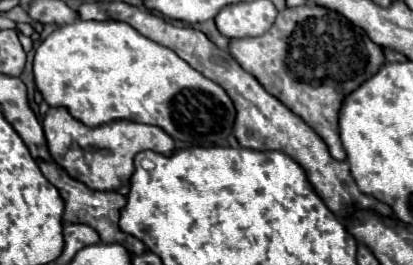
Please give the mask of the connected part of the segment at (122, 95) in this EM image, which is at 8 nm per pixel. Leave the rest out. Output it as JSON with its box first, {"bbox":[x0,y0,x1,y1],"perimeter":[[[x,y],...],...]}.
{"bbox":[33,21,235,145],"perimeter":[[[75,21],[71,25],[55,29],[35,49],[33,79],[35,89],[41,93],[43,101],[49,107],[65,107],[73,119],[89,127],[103,125],[115,119],[129,119],[137,123],[157,125],[175,141],[195,145],[217,145],[233,133],[235,107],[229,95],[217,83],[195,71],[173,49],[147,39],[129,23]]]}

